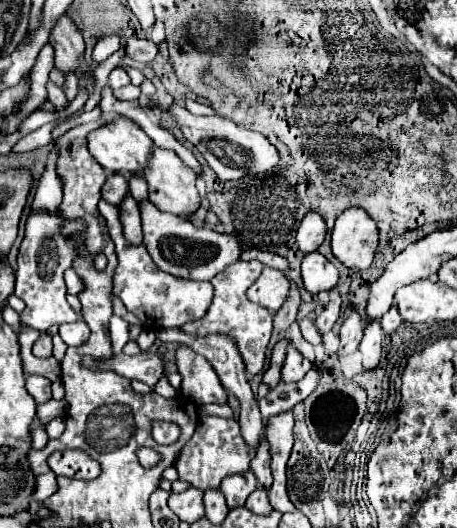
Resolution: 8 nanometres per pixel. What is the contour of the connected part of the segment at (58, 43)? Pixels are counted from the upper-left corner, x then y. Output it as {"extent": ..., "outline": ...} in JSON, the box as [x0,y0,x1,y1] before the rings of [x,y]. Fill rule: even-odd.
{"extent":[49,16,91,74],"outline":[[[61,16],[61,20],[57,20],[51,30],[49,44],[55,50],[55,66],[61,72],[69,72],[69,68],[81,68],[81,72],[91,74],[91,68],[85,64],[85,58],[83,58],[83,52],[85,52],[83,36],[73,24],[73,20]]]}

